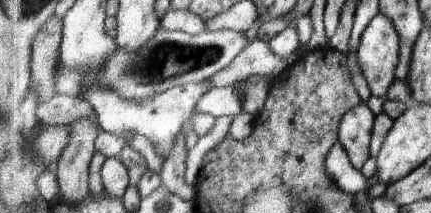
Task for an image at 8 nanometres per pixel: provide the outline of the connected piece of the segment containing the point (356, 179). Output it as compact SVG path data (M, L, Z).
M338 142L330 151L330 161L325 163L328 177L334 185L350 195L368 191L368 178L348 161L344 146Z

